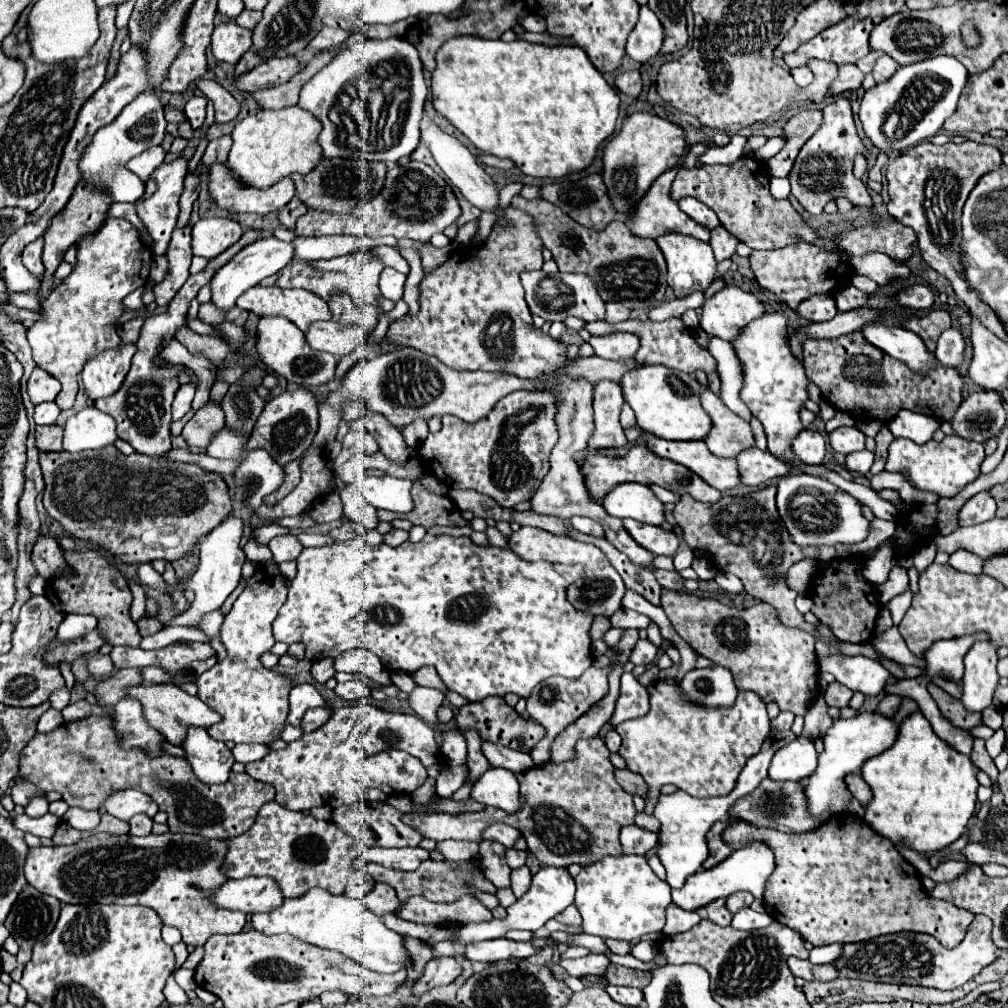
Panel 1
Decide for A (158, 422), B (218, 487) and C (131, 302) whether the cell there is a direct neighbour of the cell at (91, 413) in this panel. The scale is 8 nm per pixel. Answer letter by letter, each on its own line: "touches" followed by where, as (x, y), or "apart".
A: touches (110, 416)
B: touches (87, 449)
C: apart

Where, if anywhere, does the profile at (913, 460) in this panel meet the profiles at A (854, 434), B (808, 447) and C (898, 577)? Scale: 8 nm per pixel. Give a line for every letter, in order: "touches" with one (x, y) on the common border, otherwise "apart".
A: apart
B: apart
C: apart

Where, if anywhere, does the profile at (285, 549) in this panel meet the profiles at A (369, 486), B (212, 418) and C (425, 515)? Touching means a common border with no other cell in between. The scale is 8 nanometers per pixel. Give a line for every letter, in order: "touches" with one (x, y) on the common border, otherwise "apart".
A: apart
B: apart
C: apart

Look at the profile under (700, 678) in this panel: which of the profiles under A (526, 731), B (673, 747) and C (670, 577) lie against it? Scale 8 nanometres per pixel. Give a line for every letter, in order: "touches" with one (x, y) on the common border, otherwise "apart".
A: apart
B: touches (705, 705)
C: apart

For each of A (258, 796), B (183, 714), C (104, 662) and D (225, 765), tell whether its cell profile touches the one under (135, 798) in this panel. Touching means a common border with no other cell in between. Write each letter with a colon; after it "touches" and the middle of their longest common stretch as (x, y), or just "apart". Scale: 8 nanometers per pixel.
A: touches (138, 790)
B: apart
C: apart
D: apart

